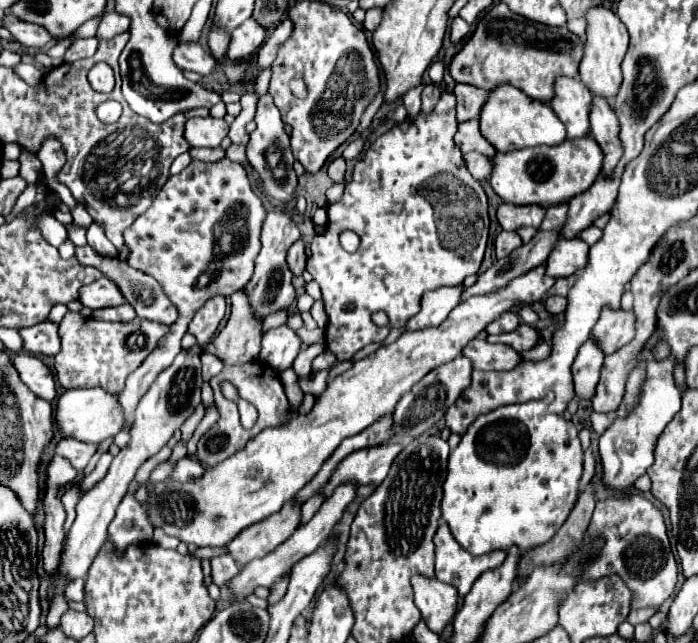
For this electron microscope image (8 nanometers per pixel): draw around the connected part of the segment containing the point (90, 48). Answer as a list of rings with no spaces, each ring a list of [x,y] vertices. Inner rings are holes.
[[[92,37],[92,39],[80,39],[80,41],[74,41],[74,43],[70,45],[70,49],[66,51],[64,61],[66,61],[66,63],[72,63],[72,61],[76,61],[76,59],[94,55],[94,53],[96,53],[96,47],[98,47],[98,41],[96,41],[94,37]]]

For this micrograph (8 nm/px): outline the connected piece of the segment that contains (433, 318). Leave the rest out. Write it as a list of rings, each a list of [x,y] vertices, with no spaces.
[[[464,285],[456,287],[438,287],[436,291],[426,291],[422,299],[422,309],[416,313],[408,323],[408,331],[424,329],[424,327],[436,327],[440,325],[448,313],[460,303],[460,295],[464,291]]]

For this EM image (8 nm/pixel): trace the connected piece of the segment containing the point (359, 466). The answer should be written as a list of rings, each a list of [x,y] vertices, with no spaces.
[[[388,443],[380,447],[366,447],[350,453],[334,471],[332,479],[322,487],[322,493],[328,497],[334,487],[344,481],[356,481],[358,485],[382,483],[390,471],[392,461],[404,449],[400,443]]]

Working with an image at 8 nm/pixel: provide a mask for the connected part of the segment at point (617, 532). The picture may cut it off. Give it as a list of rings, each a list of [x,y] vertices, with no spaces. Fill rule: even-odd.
[[[616,495],[596,503],[588,535],[604,535],[606,543],[600,555],[584,567],[582,579],[600,579],[604,575],[620,575],[634,593],[632,609],[658,607],[674,591],[678,579],[678,565],[674,561],[666,523],[662,513],[642,495]]]

